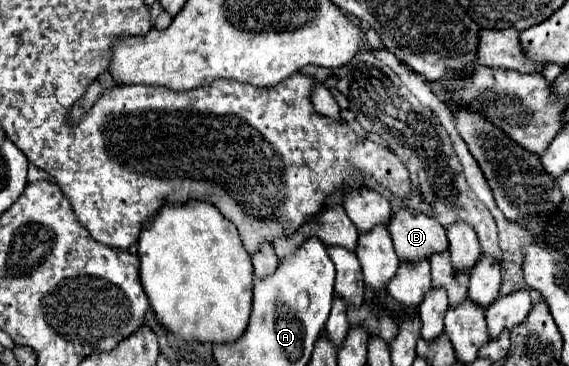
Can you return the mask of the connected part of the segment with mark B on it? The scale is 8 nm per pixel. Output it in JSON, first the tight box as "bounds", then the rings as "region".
{"bounds":[389,208,447,262],"region":[[[397,208],[389,220],[389,232],[399,260],[411,262],[447,250],[445,228],[419,210]]]}

